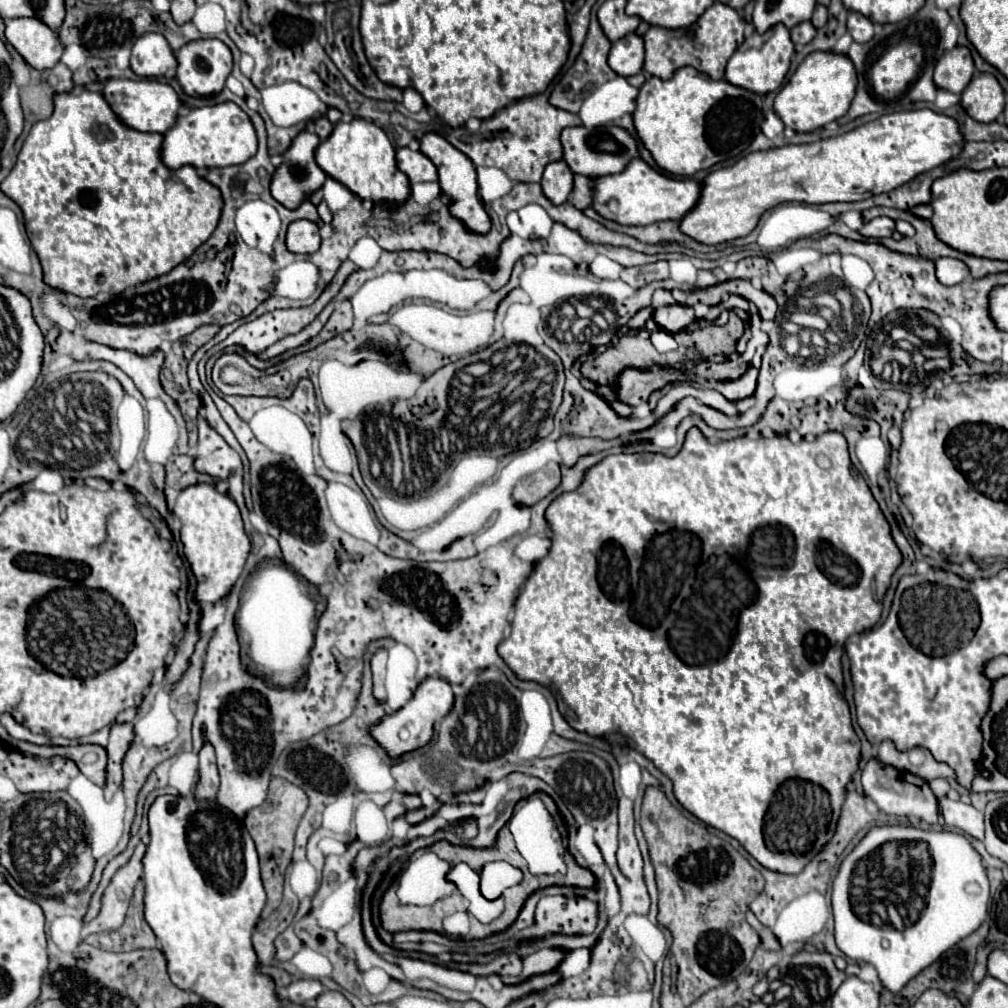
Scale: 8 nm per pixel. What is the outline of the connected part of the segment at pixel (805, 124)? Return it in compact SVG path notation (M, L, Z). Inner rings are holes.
M811 52L789 78L789 82L779 90L775 98L775 112L781 116L783 124L795 132L813 132L825 124L841 118L855 96L857 74L853 62L845 54L837 52Z

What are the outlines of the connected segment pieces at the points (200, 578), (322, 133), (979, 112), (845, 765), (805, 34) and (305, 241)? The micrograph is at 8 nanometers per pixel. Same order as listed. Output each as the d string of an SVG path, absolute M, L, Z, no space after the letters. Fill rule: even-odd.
M197 484L181 490L175 502L175 516L181 520L183 552L197 580L193 600L197 604L221 600L231 592L251 550L237 504L227 494L219 494L211 484Z
M325 116L317 118L317 120L313 122L313 126L315 126L315 134L317 134L321 140L325 140L325 138L331 134L331 130L333 130L333 124L331 124Z
M977 74L963 90L961 106L977 122L993 122L1005 108L1005 92L993 74Z
M693 426L675 456L641 452L603 458L585 472L577 490L561 492L547 506L545 520L553 532L551 548L545 558L535 562L515 602L511 634L499 644L499 656L519 680L533 680L550 688L560 713L575 730L617 744L625 742L647 756L673 780L675 798L685 810L739 840L761 866L781 874L799 874L823 844L831 840L845 800L845 786L853 772L857 772L861 754L861 742L851 726L849 706L843 698L843 644L851 634L863 632L879 622L889 580L901 564L901 552L891 538L889 524L863 476L853 468L843 434L825 432L813 442L801 440L797 444L787 436L757 440L741 436L725 442L709 442L701 430ZM605 710L607 716L613 716L611 732L597 730L597 726L591 724L591 716L603 718Z
M801 22L799 26L791 28L791 38L795 44L809 44L815 38L817 30L815 26L811 26L811 22Z
M295 220L287 228L287 250L297 254L313 254L319 250L319 226L309 220Z

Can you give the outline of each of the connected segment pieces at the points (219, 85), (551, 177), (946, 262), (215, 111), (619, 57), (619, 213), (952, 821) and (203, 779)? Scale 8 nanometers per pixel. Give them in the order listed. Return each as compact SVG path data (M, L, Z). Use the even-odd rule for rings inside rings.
M197 38L187 42L187 46L183 46L183 50L177 50L177 80L183 86L185 94L189 96L213 96L219 94L225 86L227 76L231 74L233 68L233 58L231 58L231 50L227 48L227 44L223 44L217 38Z
M563 158L559 162L549 162L545 166L541 186L545 196L553 204L563 204L567 200L569 192L573 190L573 172L567 166L567 162L563 162Z
M937 258L935 268L937 268L937 280L947 286L959 284L965 278L969 278L969 268L955 258Z
M221 102L183 112L163 140L163 162L167 168L181 168L185 164L195 168L237 166L247 162L255 152L257 134L253 122L235 102Z
M635 32L619 38L609 52L609 66L621 74L621 76L633 76L643 70L645 62L645 48L643 48L643 36L637 36Z
M635 158L629 162L625 172L597 178L593 184L593 190L595 190L593 208L601 216L615 220L619 224L645 226L645 224L653 224L659 220L681 220L683 214L687 214L691 208L697 206L703 184L693 178L679 180L679 178L667 176L651 168L641 158Z
M947 796L939 798L939 808L945 818L945 824L951 828L959 828L969 836L983 840L983 812L975 810L971 804L963 804L961 800L949 800Z
M203 742L199 750L199 782L197 782L197 798L199 800L215 800L219 788L219 774L215 766L215 750L209 742Z

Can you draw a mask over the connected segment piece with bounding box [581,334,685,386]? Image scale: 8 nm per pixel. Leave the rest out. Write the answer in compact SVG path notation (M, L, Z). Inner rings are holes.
M623 334L615 346L609 346L603 354L599 354L591 368L589 364L581 364L581 374L595 384L609 384L613 386L617 382L617 376L625 368L639 368L645 370L651 364L657 366L673 366L677 362L685 360L685 352L675 350L675 352L665 352L659 354L651 340L643 340L635 334Z

